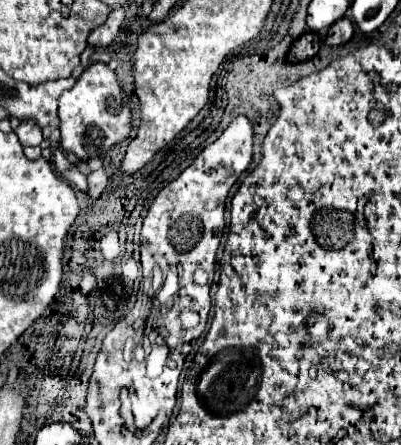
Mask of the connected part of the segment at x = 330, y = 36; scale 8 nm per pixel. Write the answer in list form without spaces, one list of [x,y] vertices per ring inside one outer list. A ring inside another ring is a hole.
[[[345,16],[345,18],[339,18],[339,20],[329,28],[325,44],[327,44],[327,46],[341,46],[341,44],[345,44],[353,34],[355,34],[353,22],[351,22],[347,16]]]

